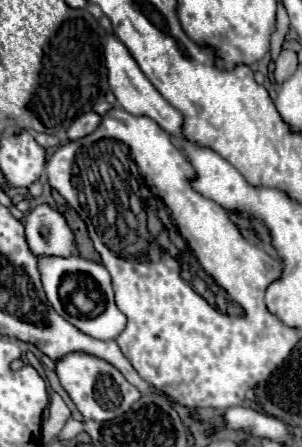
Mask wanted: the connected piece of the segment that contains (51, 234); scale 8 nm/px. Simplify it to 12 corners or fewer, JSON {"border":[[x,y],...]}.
{"border":[[48,204],[32,206],[24,236],[38,256],[78,254],[66,218]]}

